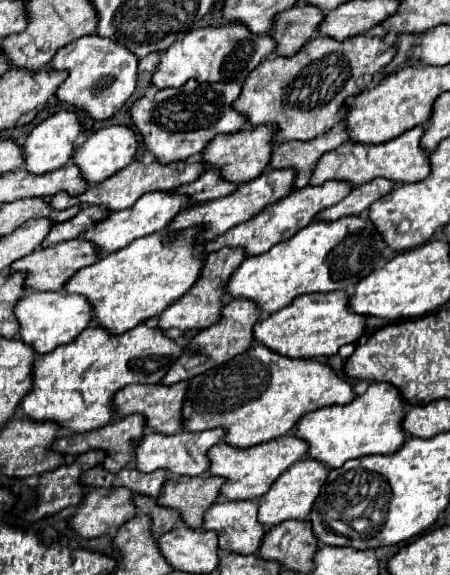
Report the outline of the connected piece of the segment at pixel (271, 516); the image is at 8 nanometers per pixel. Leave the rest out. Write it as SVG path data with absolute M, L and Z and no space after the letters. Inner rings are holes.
M297 461L293 463L285 473L277 477L277 481L271 485L271 489L259 497L259 515L257 521L265 527L279 525L287 519L297 519L303 521L309 515L309 509L313 507L313 497L317 497L317 489L321 489L321 481L325 481L325 465L317 465L317 461Z

